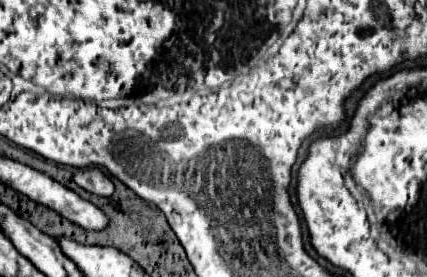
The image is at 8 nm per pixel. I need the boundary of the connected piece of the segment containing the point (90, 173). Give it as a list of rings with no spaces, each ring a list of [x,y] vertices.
[[[82,168],[82,170],[76,170],[74,174],[74,182],[92,192],[92,194],[98,194],[98,196],[110,196],[114,192],[114,186],[110,182],[108,176],[102,174],[100,168]]]

